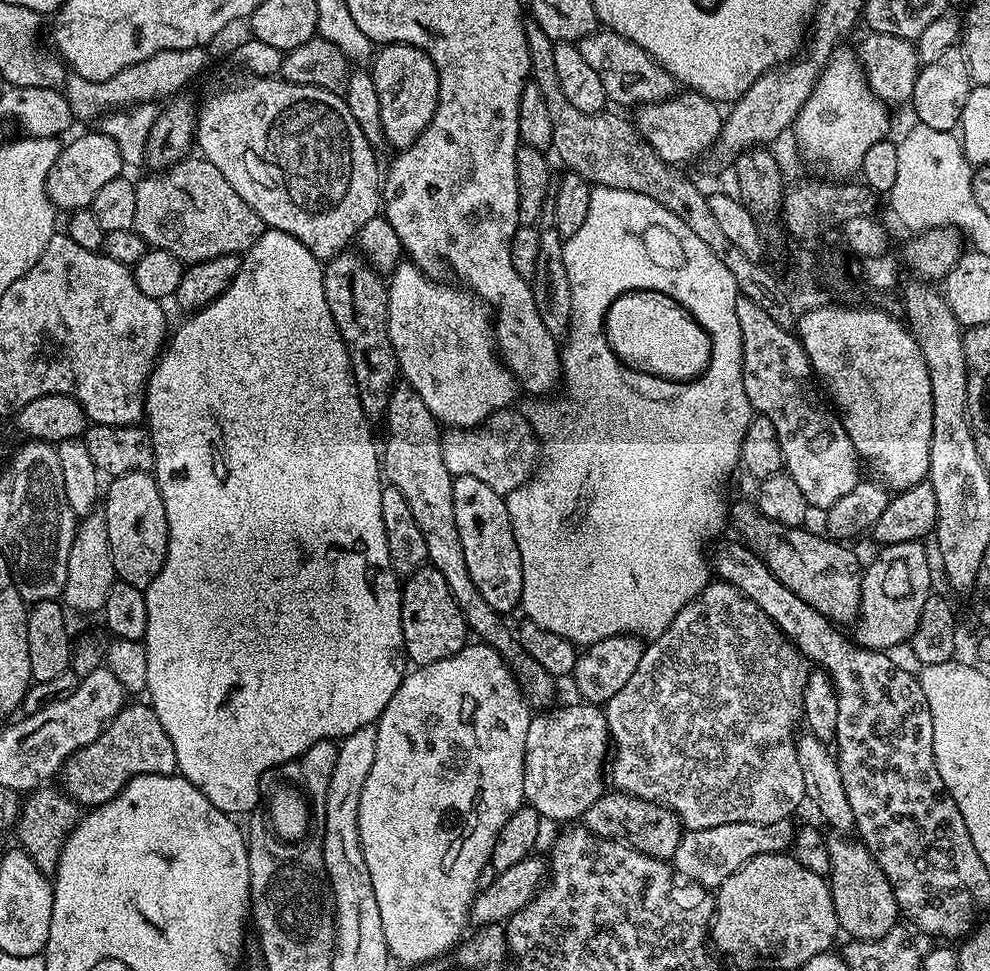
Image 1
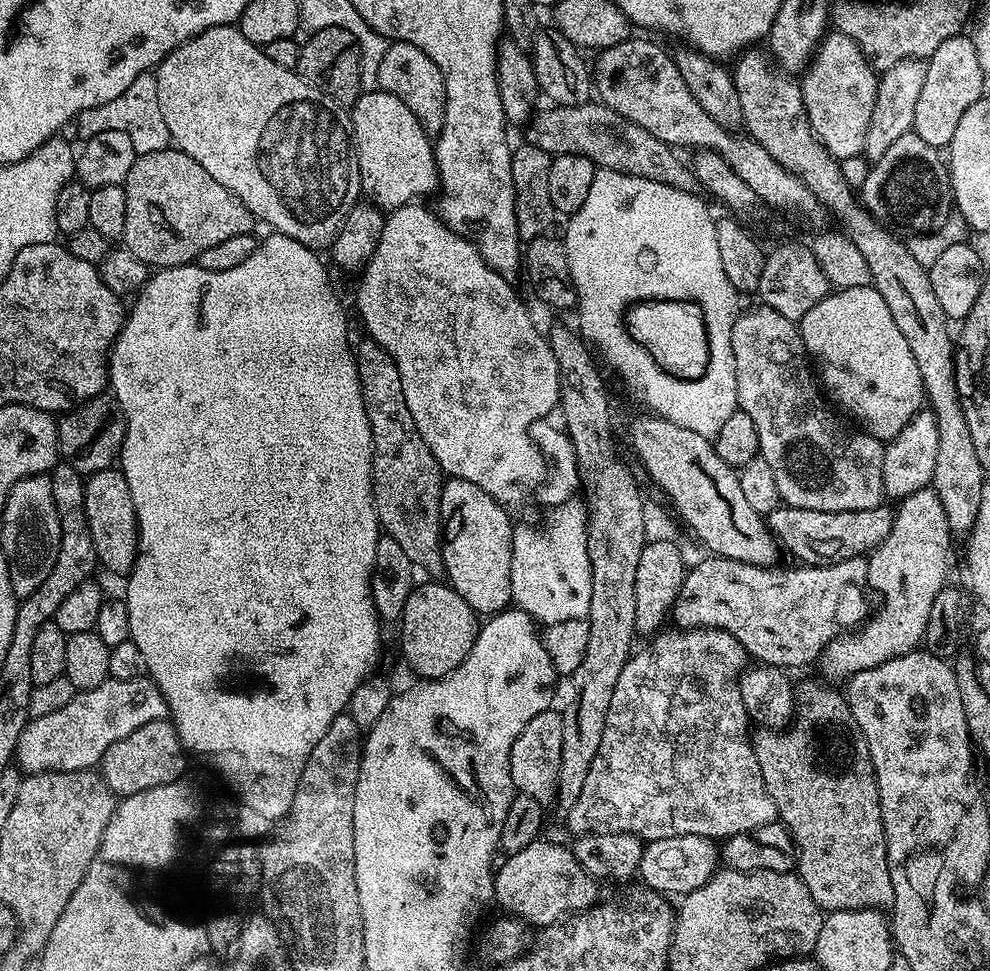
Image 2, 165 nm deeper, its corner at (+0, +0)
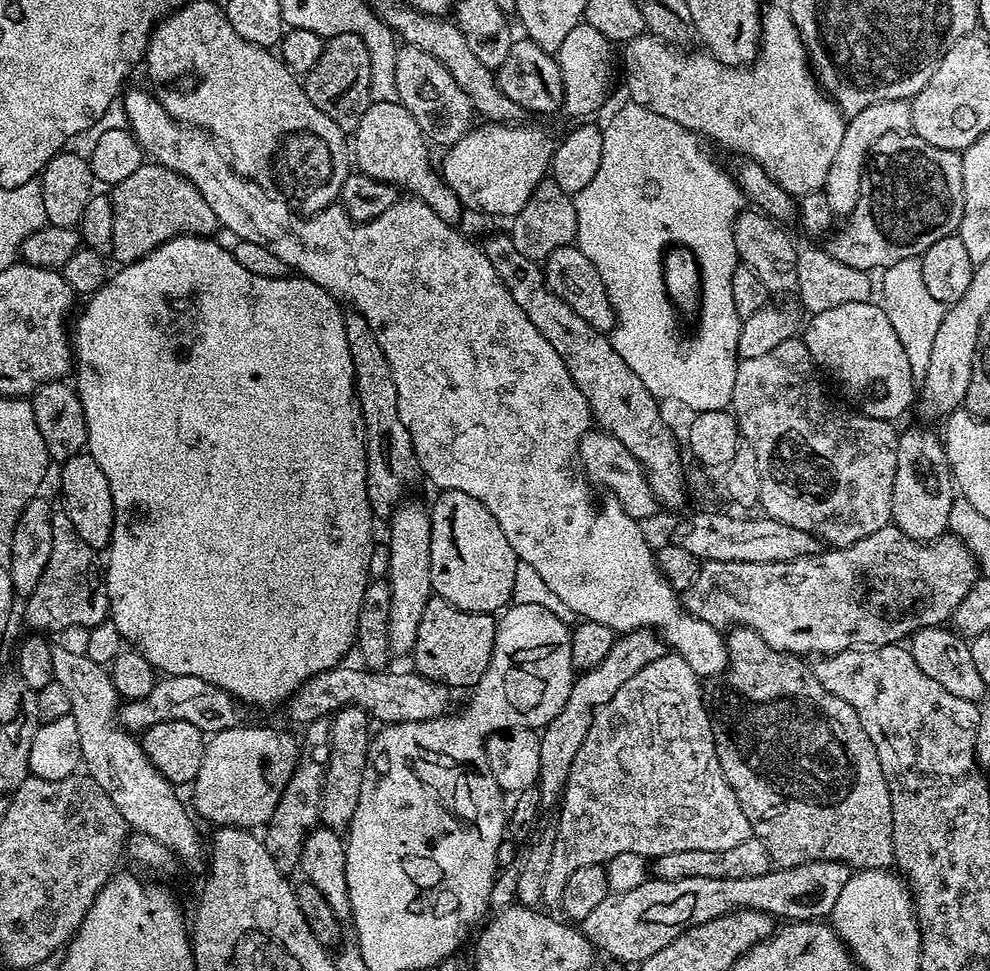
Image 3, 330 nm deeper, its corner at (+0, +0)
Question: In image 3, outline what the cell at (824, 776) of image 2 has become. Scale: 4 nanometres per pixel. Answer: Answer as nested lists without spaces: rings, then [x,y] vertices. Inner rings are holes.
[[[733,628],[727,633],[728,666],[720,673],[716,684],[706,692],[706,707],[712,718],[712,733],[718,750],[718,760],[724,771],[726,782],[734,790],[738,802],[742,806],[742,814],[752,827],[755,839],[761,840],[770,850],[770,858],[776,868],[793,868],[806,862],[819,860],[837,860],[853,870],[885,870],[893,867],[894,838],[892,837],[892,803],[886,778],[882,774],[882,762],[878,762],[878,750],[874,750],[874,742],[870,742],[870,734],[862,730],[862,722],[858,722],[858,714],[838,694],[830,694],[822,682],[814,674],[812,664],[807,659],[793,656],[791,652],[774,650],[770,642],[762,642],[762,638],[749,628]]]

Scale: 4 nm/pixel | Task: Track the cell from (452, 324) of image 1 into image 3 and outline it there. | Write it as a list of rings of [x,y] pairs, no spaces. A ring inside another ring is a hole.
[[[129,87],[127,91],[123,93],[122,101],[125,108],[125,118],[130,125],[130,131],[133,134],[133,138],[140,144],[140,148],[145,157],[151,158],[155,163],[166,166],[170,170],[174,170],[178,174],[182,174],[190,183],[196,187],[198,192],[202,194],[202,198],[206,198],[206,203],[210,206],[210,210],[214,210],[216,215],[216,223],[221,229],[225,228],[228,232],[233,232],[233,237],[236,240],[245,240],[246,242],[258,242],[258,246],[266,246],[266,250],[270,250],[270,254],[274,254],[274,258],[282,258],[282,262],[286,262],[286,266],[293,273],[305,276],[310,282],[314,282],[318,286],[322,286],[322,290],[326,290],[332,295],[335,300],[341,302],[347,302],[349,300],[351,307],[355,311],[360,312],[366,318],[366,322],[370,322],[370,330],[374,330],[374,338],[378,338],[378,346],[382,346],[382,354],[386,354],[386,362],[390,362],[390,374],[394,378],[394,390],[398,390],[398,414],[402,417],[402,426],[406,426],[406,430],[410,430],[410,438],[414,442],[414,454],[418,458],[420,463],[421,473],[425,477],[429,476],[434,483],[437,484],[437,489],[440,490],[462,490],[462,494],[470,494],[470,498],[478,498],[486,506],[486,510],[490,510],[490,514],[494,514],[494,518],[498,522],[498,526],[502,526],[502,534],[506,534],[506,542],[510,542],[510,546],[514,550],[517,561],[526,566],[534,566],[534,570],[539,576],[542,577],[542,582],[546,582],[546,586],[550,586],[550,590],[554,590],[554,594],[558,594],[558,598],[562,598],[562,602],[566,602],[566,606],[570,606],[570,610],[580,618],[585,620],[593,620],[594,622],[602,622],[606,626],[610,626],[613,632],[617,634],[623,634],[626,632],[636,632],[640,628],[646,628],[649,630],[655,630],[660,639],[664,641],[665,645],[675,655],[678,655],[684,659],[686,664],[690,666],[690,670],[694,670],[694,674],[701,678],[719,677],[720,673],[724,671],[728,666],[728,645],[726,643],[726,636],[721,629],[710,626],[710,622],[702,622],[698,618],[694,618],[689,612],[684,611],[682,607],[681,597],[678,595],[677,589],[673,588],[668,579],[664,577],[663,572],[660,571],[660,565],[656,563],[656,554],[654,549],[647,544],[646,538],[643,537],[642,530],[640,529],[640,521],[630,518],[630,514],[626,514],[626,510],[622,510],[622,502],[618,502],[618,498],[607,494],[601,494],[585,477],[582,475],[581,469],[578,467],[578,453],[580,450],[580,443],[585,434],[593,427],[594,421],[592,418],[592,411],[590,406],[586,402],[586,398],[582,394],[582,390],[578,390],[578,386],[574,386],[574,378],[570,378],[570,370],[566,370],[566,362],[562,362],[562,358],[558,358],[558,354],[554,351],[554,346],[550,346],[550,342],[546,342],[546,338],[542,338],[540,331],[530,323],[530,318],[526,318],[526,314],[522,314],[522,306],[518,306],[518,302],[514,302],[514,298],[510,298],[510,290],[506,290],[506,286],[502,282],[502,278],[498,278],[498,270],[494,270],[494,266],[490,266],[490,258],[486,258],[483,247],[479,243],[475,244],[472,240],[467,240],[462,233],[459,232],[460,228],[446,223],[442,220],[430,208],[430,206],[423,203],[423,201],[415,198],[397,199],[394,206],[390,206],[390,210],[386,210],[386,214],[378,214],[378,218],[369,220],[367,222],[357,222],[349,218],[344,209],[339,206],[333,206],[330,208],[324,208],[320,212],[313,212],[311,214],[297,214],[292,205],[287,200],[281,198],[279,195],[267,192],[263,188],[263,183],[257,182],[255,179],[247,176],[241,176],[235,168],[232,167],[229,157],[222,151],[221,145],[214,142],[213,137],[209,136],[203,128],[194,128],[191,124],[181,124],[176,120],[165,108],[156,101],[155,95],[151,91],[143,92],[140,88]]]

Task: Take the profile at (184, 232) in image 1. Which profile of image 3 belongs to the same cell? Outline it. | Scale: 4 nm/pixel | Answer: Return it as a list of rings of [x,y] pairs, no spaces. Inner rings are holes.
[[[144,162],[130,177],[111,189],[114,242],[111,259],[117,265],[133,264],[159,244],[179,236],[207,236],[217,231],[216,215],[187,178],[155,162]]]

